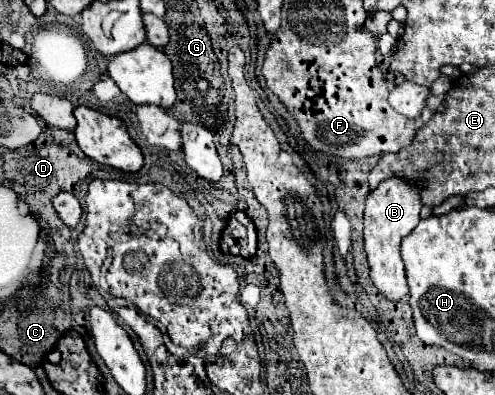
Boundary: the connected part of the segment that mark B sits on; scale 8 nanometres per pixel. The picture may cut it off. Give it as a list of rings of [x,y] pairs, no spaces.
[[[392,174],[386,180],[378,184],[376,190],[372,190],[366,198],[366,210],[364,210],[364,248],[370,262],[370,278],[374,286],[388,298],[388,300],[400,300],[404,294],[408,294],[406,284],[406,270],[400,254],[400,242],[404,236],[408,236],[418,220],[420,220],[420,184],[412,184],[400,174]]]

